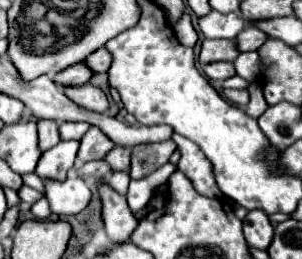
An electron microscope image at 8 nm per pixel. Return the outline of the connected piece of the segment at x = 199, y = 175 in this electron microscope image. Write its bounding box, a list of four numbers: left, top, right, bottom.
[173,134,221,198]

